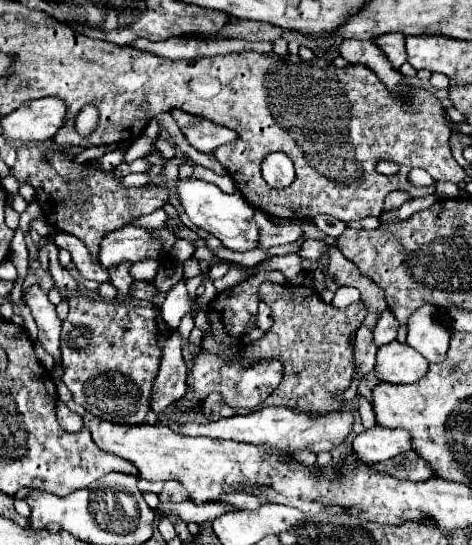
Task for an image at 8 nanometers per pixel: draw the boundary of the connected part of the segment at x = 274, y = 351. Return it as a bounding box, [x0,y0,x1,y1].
[244,283,366,413]

